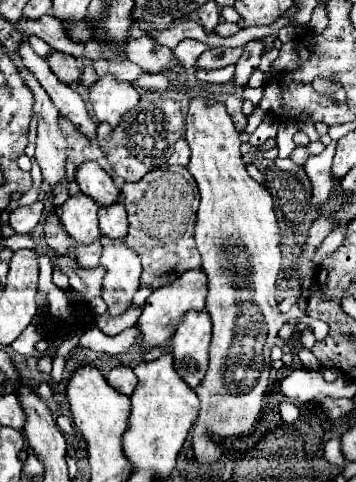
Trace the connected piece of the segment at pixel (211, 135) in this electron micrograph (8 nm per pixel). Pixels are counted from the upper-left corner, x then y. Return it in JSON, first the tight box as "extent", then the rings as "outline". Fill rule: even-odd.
{"extent":[187,92,287,464],"outline":[[[209,92],[195,94],[189,104],[187,114],[187,142],[191,148],[189,172],[193,174],[199,188],[199,210],[195,222],[195,242],[201,254],[201,268],[209,278],[209,296],[207,312],[213,320],[213,342],[211,342],[211,360],[205,374],[205,380],[197,386],[197,396],[201,400],[201,410],[193,426],[193,450],[195,458],[201,464],[211,464],[221,456],[221,440],[241,434],[249,434],[255,420],[261,412],[261,402],[269,386],[269,352],[275,344],[275,334],[287,322],[287,316],[279,312],[275,300],[275,280],[281,270],[281,232],[279,222],[273,210],[273,198],[259,182],[255,182],[243,160],[241,160],[241,140],[239,134],[225,112],[223,104],[207,108]]]}

